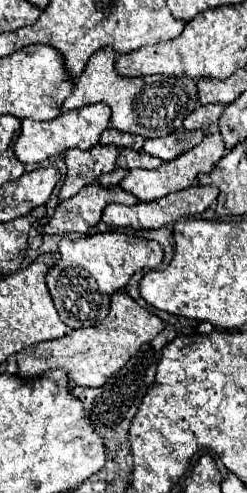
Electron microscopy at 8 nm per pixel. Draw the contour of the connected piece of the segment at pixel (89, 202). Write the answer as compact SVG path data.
M100 183L86 185L74 197L70 197L70 201L60 201L50 223L42 229L42 233L88 233L88 229L100 223L102 209L108 203L134 205L138 203L138 199L120 187L104 187Z

